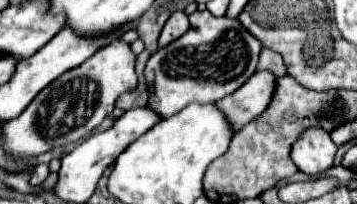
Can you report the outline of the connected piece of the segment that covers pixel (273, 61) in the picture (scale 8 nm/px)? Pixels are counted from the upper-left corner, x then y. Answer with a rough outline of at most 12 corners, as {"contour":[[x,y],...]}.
{"contour":[[263,47],[257,71],[271,71],[275,77],[285,75],[279,53]]}

